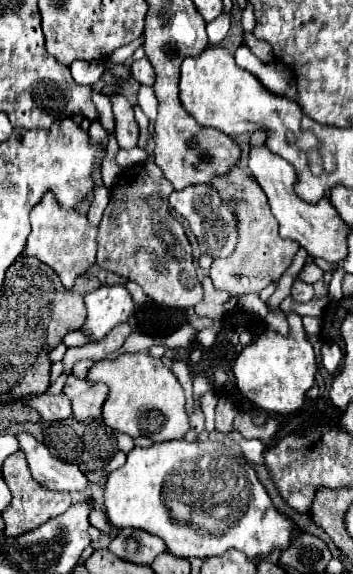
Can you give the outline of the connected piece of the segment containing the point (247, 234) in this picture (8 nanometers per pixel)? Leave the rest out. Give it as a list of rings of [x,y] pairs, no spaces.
[[[233,165],[229,173],[215,175],[211,179],[211,187],[219,193],[219,197],[231,207],[235,219],[237,219],[237,245],[235,251],[225,259],[215,259],[211,265],[211,279],[215,289],[227,291],[233,297],[245,295],[245,293],[259,293],[269,283],[279,281],[279,277],[289,269],[299,245],[291,239],[281,239],[277,221],[271,215],[271,209],[267,205],[265,193],[261,185],[249,177],[241,167]]]

